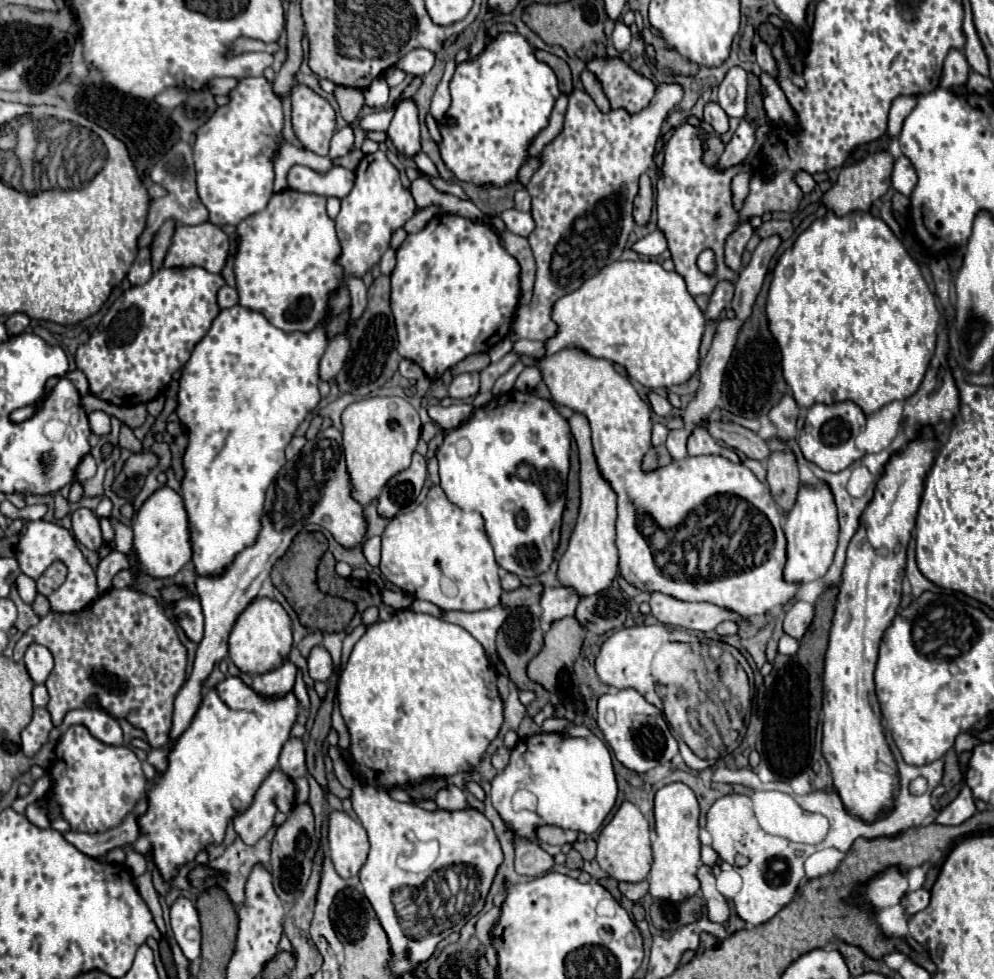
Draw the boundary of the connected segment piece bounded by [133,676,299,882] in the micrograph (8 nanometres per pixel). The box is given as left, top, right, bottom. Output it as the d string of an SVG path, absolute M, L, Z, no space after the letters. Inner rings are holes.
M227 676L203 696L189 728L173 742L167 754L167 770L157 772L149 782L149 788L145 792L147 812L137 818L139 838L133 842L133 846L143 856L147 852L153 854L155 868L161 872L161 878L165 882L171 882L177 876L179 868L193 862L199 852L207 850L209 846L221 844L231 818L251 806L259 784L277 766L281 746L289 738L289 730L297 718L297 710L299 704L293 692L279 700L267 700L233 676Z

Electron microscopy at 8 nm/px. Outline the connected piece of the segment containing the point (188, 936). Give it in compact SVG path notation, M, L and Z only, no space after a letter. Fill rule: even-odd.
M179 898L171 906L171 930L189 962L201 956L201 926L199 916L191 900Z

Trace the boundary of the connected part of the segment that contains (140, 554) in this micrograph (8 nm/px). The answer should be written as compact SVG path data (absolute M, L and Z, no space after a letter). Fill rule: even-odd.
M169 486L155 490L145 504L139 508L133 520L133 544L135 544L135 562L139 570L155 576L155 578L169 578L175 576L187 562L191 562L193 548L191 548L191 530L189 530L189 516L185 510L185 502L179 492Z

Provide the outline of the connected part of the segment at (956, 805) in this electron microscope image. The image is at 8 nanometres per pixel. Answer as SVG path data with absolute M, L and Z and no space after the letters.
M963 786L959 796L939 812L935 822L947 824L947 826L957 826L957 824L963 824L965 820L969 820L973 814L975 814L975 800L971 796L971 790L967 786Z

